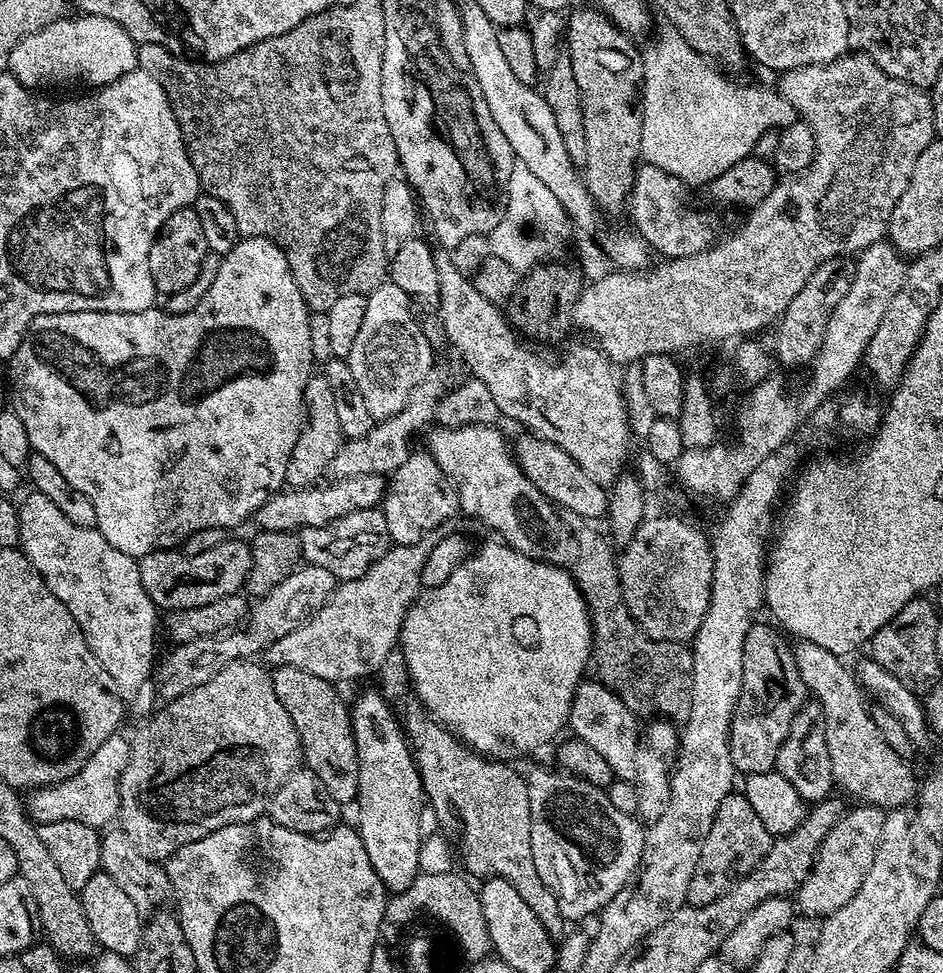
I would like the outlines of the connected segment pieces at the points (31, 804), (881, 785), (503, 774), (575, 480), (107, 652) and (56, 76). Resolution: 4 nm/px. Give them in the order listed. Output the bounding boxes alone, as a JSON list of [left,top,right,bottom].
[[26,735,130,830],[792,640,918,808],[402,694,566,938],[514,434,608,522],[18,490,162,693],[6,14,137,90]]

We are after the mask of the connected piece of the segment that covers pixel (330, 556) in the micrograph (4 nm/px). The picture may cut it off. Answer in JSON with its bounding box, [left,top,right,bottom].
[298,507,390,582]

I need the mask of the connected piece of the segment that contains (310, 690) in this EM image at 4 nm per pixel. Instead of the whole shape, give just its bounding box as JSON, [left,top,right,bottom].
[270,666,358,806]

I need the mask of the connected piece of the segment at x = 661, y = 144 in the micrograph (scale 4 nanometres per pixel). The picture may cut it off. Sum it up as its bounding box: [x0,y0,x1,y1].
[640,19,798,186]

